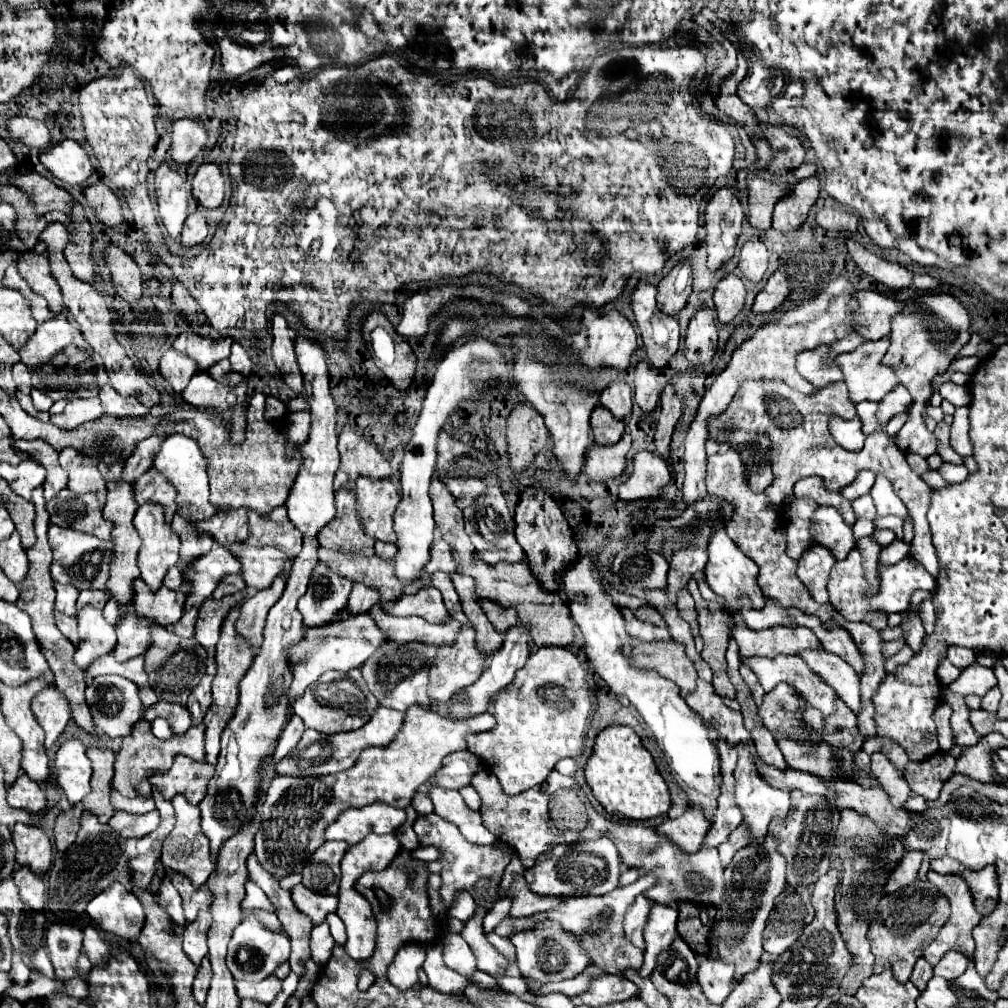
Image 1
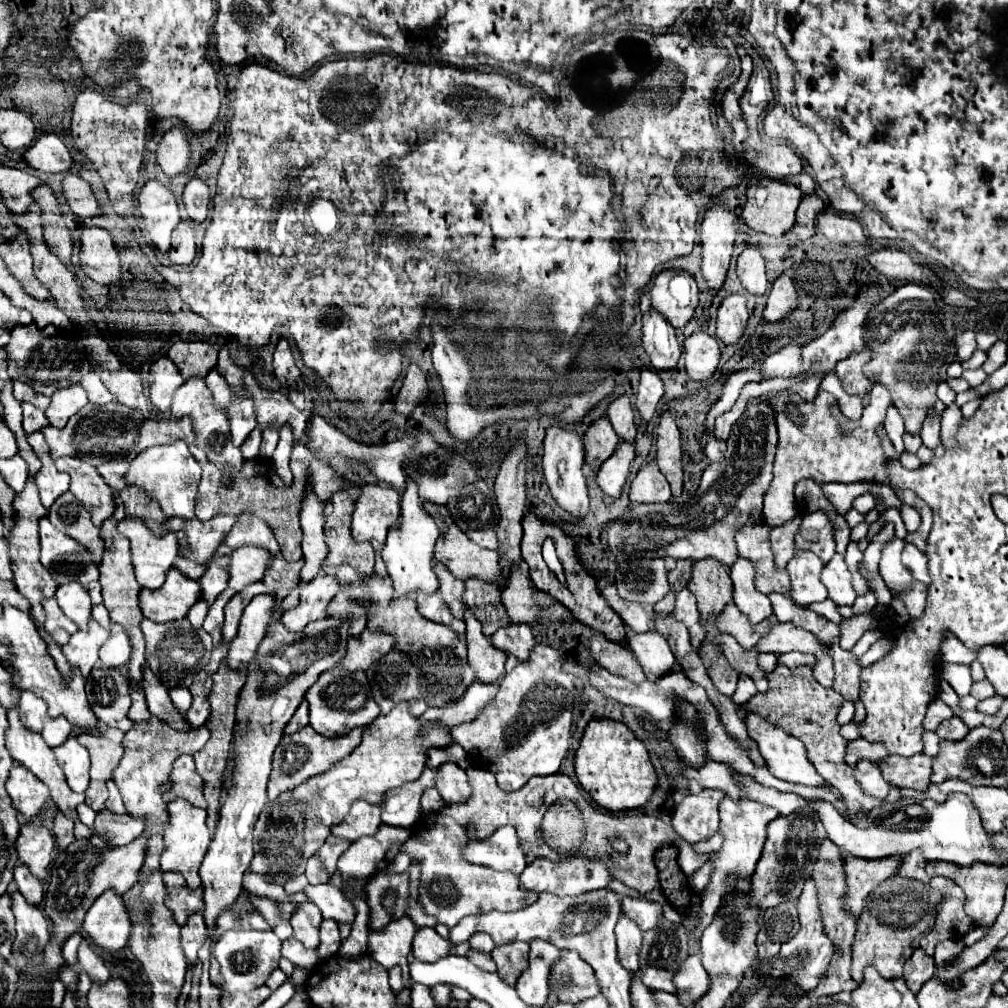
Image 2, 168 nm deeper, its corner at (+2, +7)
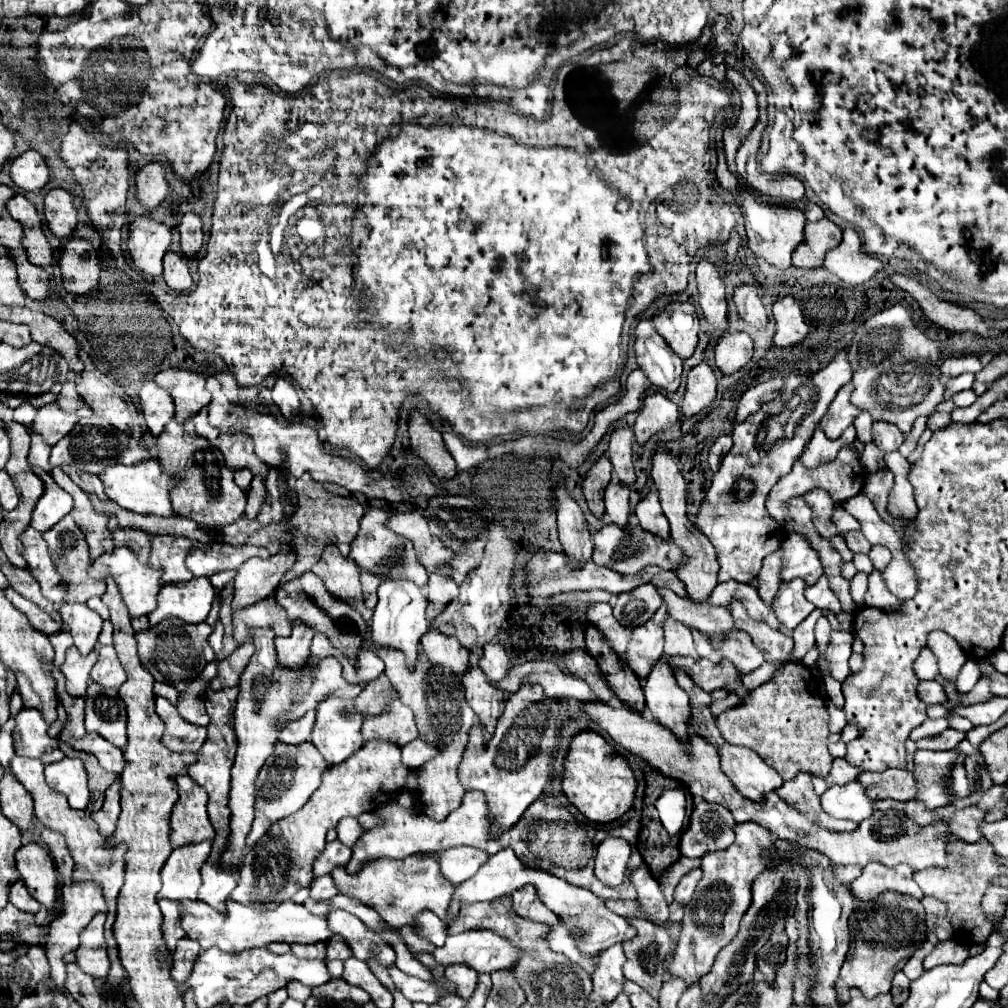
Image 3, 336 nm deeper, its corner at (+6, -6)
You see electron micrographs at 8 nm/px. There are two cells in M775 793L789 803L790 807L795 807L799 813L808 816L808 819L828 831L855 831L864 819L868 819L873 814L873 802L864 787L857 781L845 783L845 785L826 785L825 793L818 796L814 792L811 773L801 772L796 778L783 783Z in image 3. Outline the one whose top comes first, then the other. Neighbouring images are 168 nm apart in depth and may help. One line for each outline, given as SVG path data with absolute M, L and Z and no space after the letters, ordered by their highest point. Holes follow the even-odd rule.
M798 773L796 778L783 783L775 793L789 803L790 807L795 807L799 813L828 831L851 832L859 826L857 822L829 817L822 810L820 796L814 792L811 773Z
M857 781L826 785L820 799L822 810L834 819L847 819L860 824L873 814L873 802Z

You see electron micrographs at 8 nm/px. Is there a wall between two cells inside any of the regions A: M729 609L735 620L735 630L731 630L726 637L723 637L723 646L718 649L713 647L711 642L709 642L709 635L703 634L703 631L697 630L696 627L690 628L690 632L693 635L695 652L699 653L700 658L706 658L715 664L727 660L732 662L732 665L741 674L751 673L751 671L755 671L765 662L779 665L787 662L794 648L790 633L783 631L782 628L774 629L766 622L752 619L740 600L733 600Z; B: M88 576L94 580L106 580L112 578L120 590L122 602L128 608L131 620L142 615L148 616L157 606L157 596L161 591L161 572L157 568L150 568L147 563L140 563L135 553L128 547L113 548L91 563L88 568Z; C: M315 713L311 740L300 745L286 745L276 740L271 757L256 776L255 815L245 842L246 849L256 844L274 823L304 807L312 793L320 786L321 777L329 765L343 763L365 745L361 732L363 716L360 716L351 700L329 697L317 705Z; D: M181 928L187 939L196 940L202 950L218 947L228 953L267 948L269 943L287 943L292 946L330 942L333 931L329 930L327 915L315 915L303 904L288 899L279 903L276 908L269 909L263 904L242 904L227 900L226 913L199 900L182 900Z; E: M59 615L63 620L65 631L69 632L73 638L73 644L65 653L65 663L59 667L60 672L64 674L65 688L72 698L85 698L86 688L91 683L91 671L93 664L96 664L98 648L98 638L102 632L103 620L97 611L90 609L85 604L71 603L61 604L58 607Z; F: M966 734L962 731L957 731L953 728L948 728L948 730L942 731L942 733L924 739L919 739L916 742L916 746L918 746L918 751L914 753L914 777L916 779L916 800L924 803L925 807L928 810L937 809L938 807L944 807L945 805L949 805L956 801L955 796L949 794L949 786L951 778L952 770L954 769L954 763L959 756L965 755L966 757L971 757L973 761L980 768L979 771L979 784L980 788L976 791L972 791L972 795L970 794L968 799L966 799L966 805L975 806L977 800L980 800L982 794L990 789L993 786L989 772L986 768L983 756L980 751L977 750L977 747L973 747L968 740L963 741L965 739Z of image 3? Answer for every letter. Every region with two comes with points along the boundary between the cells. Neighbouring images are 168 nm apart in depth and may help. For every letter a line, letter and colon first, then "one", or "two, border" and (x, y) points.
A: two, border (735, 629), (739, 628), (749, 636), (762, 653), (765, 661)
B: one
C: two, border (311, 741), (312, 745), (329, 764)
D: one
E: two, border (74, 644), (83, 655), (91, 651), (95, 652)
F: two, border (961, 742), (948, 750), (918, 750)

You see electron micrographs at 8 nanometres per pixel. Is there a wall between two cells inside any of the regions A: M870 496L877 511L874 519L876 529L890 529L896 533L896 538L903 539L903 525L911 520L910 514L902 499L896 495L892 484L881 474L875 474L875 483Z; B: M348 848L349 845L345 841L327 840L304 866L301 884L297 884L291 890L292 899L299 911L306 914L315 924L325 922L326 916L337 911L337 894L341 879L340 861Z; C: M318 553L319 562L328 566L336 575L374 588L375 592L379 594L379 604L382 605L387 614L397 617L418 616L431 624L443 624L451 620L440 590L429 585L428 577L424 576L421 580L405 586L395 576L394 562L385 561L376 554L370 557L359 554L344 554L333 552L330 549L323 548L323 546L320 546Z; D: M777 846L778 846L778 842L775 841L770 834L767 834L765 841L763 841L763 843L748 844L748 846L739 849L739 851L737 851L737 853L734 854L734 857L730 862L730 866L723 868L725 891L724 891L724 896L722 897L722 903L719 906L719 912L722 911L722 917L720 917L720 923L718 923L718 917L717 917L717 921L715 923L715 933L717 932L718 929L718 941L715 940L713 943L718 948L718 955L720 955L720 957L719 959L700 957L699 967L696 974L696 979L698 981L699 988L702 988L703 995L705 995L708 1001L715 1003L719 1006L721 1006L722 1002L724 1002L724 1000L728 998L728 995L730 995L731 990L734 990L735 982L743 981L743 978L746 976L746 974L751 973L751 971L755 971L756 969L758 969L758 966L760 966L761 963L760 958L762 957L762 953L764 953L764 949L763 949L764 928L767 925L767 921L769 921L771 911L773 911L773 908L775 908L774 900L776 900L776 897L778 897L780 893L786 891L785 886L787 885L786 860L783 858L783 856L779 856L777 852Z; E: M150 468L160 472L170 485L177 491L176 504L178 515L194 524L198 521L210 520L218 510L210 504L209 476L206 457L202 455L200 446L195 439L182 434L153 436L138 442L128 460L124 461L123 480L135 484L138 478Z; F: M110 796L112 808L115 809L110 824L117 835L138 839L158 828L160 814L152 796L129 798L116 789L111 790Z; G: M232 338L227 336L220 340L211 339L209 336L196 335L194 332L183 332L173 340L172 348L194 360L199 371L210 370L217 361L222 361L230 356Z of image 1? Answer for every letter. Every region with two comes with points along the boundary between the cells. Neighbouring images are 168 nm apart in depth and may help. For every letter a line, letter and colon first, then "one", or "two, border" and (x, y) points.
A: two, border (877, 516), (892, 514), (905, 521)
B: two, border (300, 884), (321, 894), (336, 895)
C: two, border (428, 584), (413, 593), (404, 593), (382, 605)
D: two, border (718, 960), (724, 960), (734, 967), (733, 978), (735, 981)
E: two, border (163, 436), (158, 448), (152, 454), (153, 467)
F: two, border (155, 808), (144, 814), (115, 811)
G: one

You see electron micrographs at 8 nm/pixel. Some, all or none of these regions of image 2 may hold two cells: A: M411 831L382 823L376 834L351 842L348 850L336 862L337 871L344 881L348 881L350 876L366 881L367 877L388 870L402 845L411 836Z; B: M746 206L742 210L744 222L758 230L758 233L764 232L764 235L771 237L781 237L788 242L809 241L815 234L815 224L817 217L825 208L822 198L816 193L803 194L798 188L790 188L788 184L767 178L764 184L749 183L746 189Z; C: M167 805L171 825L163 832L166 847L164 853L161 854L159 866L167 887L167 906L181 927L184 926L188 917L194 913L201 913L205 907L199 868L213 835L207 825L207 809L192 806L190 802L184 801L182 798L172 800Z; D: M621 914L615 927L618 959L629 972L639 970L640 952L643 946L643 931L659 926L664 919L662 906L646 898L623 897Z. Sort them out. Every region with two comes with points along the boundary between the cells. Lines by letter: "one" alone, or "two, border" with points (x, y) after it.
A: one
B: two, border (803, 194), (794, 214), (794, 224), (782, 234)
C: two, border (161, 873), (169, 870), (176, 871), (190, 887), (200, 887)
D: two, border (622, 912), (625, 912), (642, 931)

